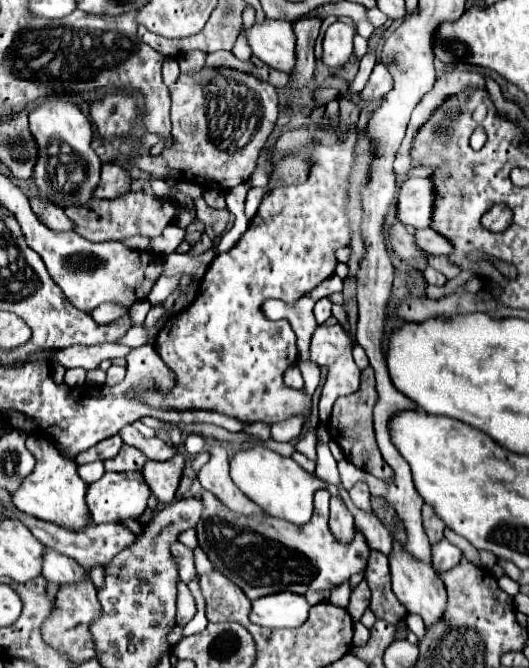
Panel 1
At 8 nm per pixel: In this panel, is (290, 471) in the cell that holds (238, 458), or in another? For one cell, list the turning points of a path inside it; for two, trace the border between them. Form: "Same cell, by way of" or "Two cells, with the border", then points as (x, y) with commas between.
Same cell, by way of (264, 473)

